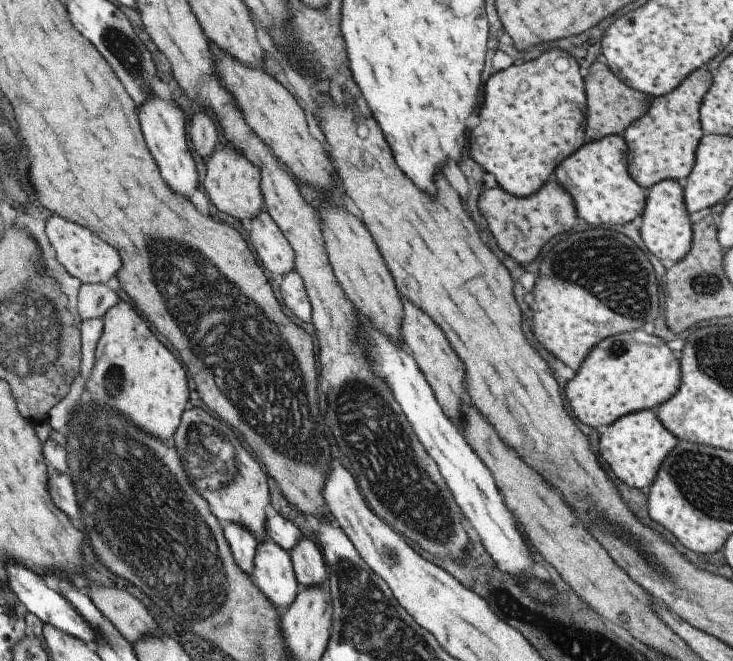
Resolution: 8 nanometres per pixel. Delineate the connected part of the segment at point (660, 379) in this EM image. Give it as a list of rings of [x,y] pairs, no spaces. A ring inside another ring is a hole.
[[[643,330],[619,333],[598,342],[564,388],[574,416],[592,428],[600,428],[629,413],[656,410],[674,396],[682,381],[679,356],[674,354],[666,341]]]

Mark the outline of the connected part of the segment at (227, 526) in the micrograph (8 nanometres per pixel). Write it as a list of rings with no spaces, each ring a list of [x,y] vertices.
[[[220,522],[220,526],[236,565],[246,575],[252,576],[258,540],[239,523]]]

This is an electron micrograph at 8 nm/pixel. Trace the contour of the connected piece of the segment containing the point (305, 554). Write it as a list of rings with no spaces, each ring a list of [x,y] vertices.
[[[304,537],[290,551],[295,578],[300,587],[326,587],[327,571],[323,555],[318,546]]]

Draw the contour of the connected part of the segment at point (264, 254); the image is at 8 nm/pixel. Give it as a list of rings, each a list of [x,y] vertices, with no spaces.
[[[266,210],[246,223],[246,227],[261,266],[272,274],[286,275],[294,271],[293,249]]]

